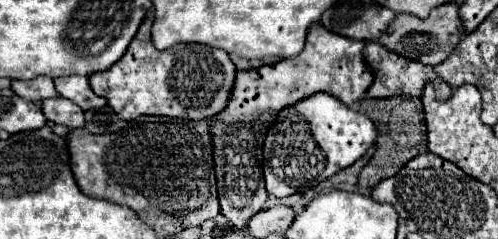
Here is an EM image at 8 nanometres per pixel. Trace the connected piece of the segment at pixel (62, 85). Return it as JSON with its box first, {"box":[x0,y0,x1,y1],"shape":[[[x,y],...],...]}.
{"box":[54,75,106,111],"shape":[[[80,75],[58,77],[58,79],[54,79],[54,85],[56,85],[56,91],[60,97],[70,99],[78,107],[82,107],[84,111],[100,109],[106,105],[106,101],[102,97],[96,97],[94,91],[90,89],[88,77],[80,77]]]}

